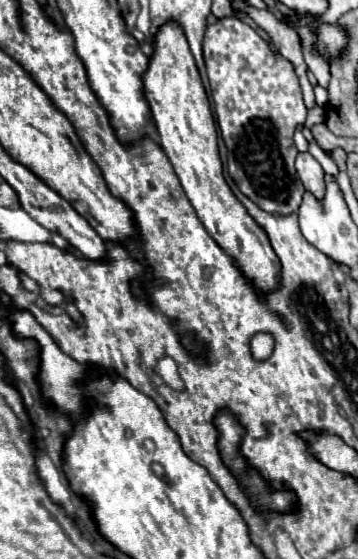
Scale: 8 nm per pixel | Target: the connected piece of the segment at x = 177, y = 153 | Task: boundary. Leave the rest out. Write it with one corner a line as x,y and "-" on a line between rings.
162,23
154,35
152,57
144,71
144,95
150,105
160,145
168,155
192,207
200,221
216,243
228,251
242,273
254,283
258,291
272,291
278,287
278,259
270,247
270,241
246,213
242,203
234,197
222,175
222,161
218,155
216,127
210,111
210,103
196,69
194,57
186,43
186,35
178,23

